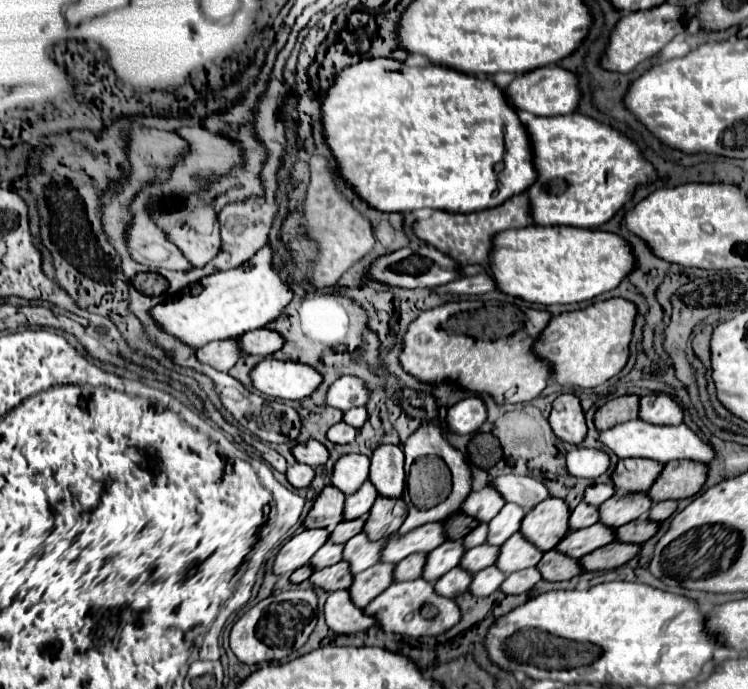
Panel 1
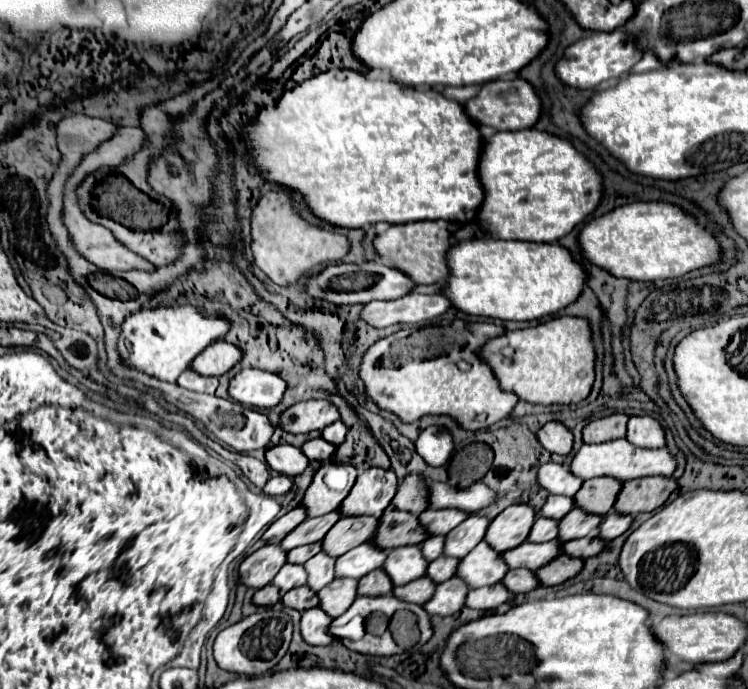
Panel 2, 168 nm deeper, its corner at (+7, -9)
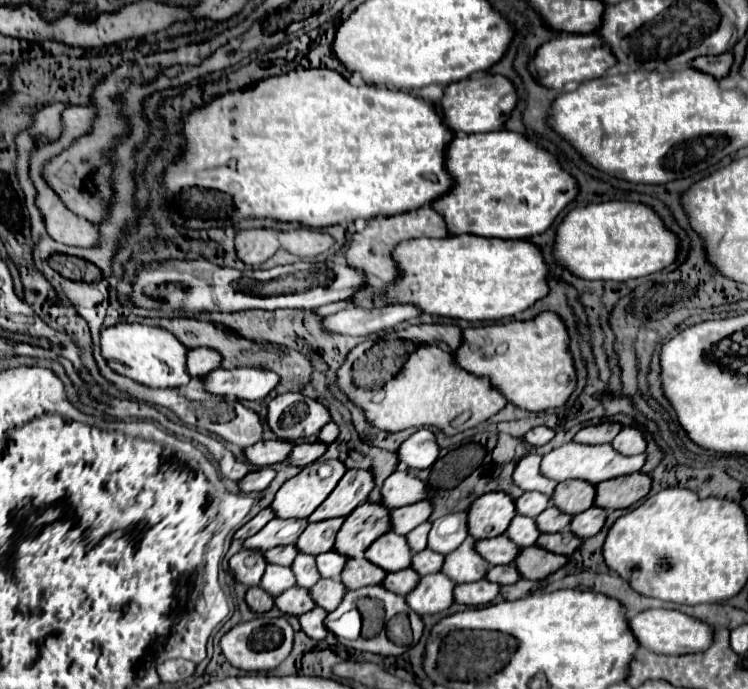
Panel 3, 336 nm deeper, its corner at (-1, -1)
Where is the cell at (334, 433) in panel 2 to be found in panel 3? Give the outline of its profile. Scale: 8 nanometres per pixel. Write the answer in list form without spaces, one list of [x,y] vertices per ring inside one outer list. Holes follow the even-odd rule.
[[[328,423],[328,425],[324,425],[320,431],[318,431],[318,441],[320,443],[332,443],[334,439],[338,437],[338,427],[336,427],[336,423]]]

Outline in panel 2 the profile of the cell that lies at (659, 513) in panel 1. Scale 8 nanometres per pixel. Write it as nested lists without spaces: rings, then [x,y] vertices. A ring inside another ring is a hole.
[[[606,513],[602,525],[600,525],[600,537],[610,541],[618,535],[624,535],[634,523],[634,517],[630,515],[620,515],[620,513]]]

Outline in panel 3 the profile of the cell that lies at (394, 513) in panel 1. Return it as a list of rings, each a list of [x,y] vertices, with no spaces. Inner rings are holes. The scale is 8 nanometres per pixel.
[[[328,519],[320,523],[310,523],[296,539],[296,549],[308,555],[320,555],[330,551],[332,537],[336,537],[336,529],[340,529],[340,521],[344,519]]]

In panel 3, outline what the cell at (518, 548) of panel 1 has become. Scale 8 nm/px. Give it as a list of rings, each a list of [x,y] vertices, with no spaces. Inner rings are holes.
[[[466,537],[466,541],[456,551],[444,557],[444,565],[440,571],[454,583],[468,583],[468,581],[484,579],[484,573],[490,567],[486,561],[480,561],[480,557],[472,551],[474,541],[476,539]]]

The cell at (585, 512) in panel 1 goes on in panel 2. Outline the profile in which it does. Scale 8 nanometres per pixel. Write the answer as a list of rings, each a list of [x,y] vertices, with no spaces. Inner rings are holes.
[[[538,517],[536,525],[532,527],[532,537],[528,537],[528,541],[534,543],[544,543],[544,541],[552,541],[558,537],[558,519],[550,519],[550,517]]]

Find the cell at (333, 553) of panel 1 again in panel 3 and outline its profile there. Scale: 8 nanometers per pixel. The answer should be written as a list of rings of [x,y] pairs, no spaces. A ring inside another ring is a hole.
[[[268,565],[264,571],[264,577],[260,581],[260,587],[270,593],[272,597],[282,595],[286,589],[294,587],[296,579],[292,577],[290,567],[280,567],[280,565]]]

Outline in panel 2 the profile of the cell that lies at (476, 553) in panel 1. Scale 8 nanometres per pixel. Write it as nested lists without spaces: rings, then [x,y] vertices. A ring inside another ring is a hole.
[[[446,555],[438,557],[436,561],[430,563],[428,577],[432,577],[436,583],[448,581],[448,579],[452,579],[456,575],[458,565],[460,565],[460,559],[456,559],[456,557],[446,557]]]

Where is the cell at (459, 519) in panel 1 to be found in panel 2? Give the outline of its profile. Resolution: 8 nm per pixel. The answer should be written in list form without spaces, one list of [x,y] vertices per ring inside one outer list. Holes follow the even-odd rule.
[[[386,509],[382,515],[380,533],[376,533],[374,543],[382,543],[388,549],[398,549],[404,545],[420,545],[428,537],[430,533],[424,529],[416,515]]]

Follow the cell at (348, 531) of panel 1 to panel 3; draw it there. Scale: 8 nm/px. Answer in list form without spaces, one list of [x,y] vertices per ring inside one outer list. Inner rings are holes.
[[[284,545],[284,547],[274,547],[264,551],[264,559],[266,563],[274,563],[274,565],[292,565],[294,557],[296,557],[296,547],[294,545]]]

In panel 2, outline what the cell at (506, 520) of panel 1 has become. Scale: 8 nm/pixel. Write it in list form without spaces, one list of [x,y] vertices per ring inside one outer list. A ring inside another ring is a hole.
[[[472,515],[468,521],[464,521],[464,525],[458,525],[450,535],[446,535],[448,541],[446,541],[444,555],[458,557],[458,559],[466,557],[478,543],[484,541],[490,523],[492,523],[490,517]]]

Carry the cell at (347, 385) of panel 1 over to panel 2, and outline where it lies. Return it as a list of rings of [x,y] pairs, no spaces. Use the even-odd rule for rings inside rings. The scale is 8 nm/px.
[[[328,399],[300,401],[284,411],[280,427],[288,433],[308,433],[314,429],[324,429],[326,425],[340,419],[338,407]]]

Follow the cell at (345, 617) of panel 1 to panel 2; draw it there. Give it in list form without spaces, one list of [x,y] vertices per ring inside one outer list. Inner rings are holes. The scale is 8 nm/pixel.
[[[320,607],[306,609],[302,613],[302,623],[300,623],[302,637],[310,645],[330,645],[334,641],[334,637],[328,633],[330,623],[332,623],[332,617]]]

